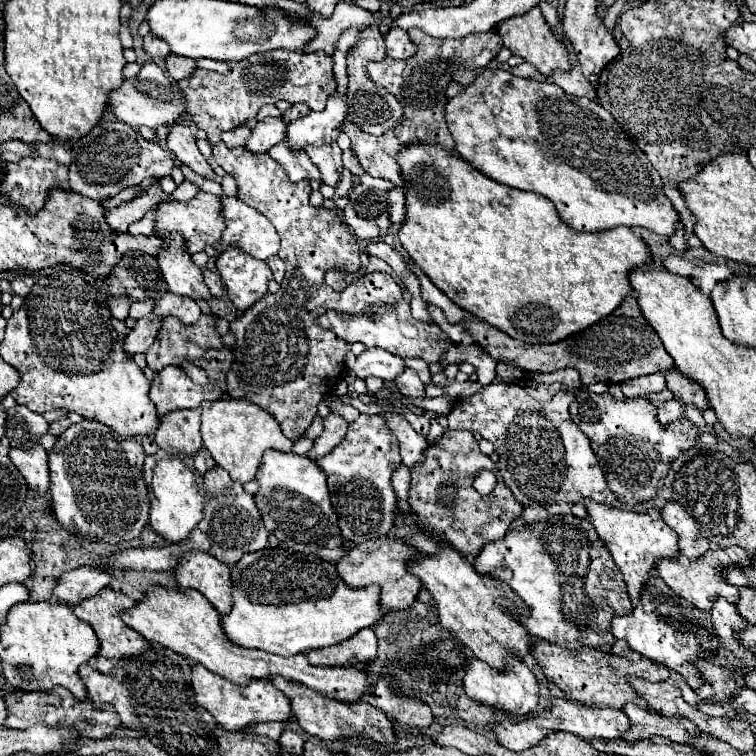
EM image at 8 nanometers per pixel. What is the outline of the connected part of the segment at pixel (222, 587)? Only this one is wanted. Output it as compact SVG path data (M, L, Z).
M190 552L176 566L180 590L198 590L224 616L232 610L230 568L206 552Z

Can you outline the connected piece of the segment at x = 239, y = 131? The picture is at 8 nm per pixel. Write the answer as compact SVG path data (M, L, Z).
M242 124L238 128L232 128L228 132L222 132L222 142L228 146L228 148L238 148L238 146L244 146L244 142L248 140L248 136L251 134L251 129Z

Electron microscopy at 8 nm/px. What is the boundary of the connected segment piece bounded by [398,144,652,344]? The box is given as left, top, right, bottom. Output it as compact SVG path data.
M412 144L408 148L402 148L398 154L398 162L402 168L402 176L404 176L404 188L406 188L406 222L400 228L400 242L404 246L404 250L410 254L410 258L424 270L424 274L460 308L468 310L470 314L478 316L480 320L496 326L498 330L506 332L510 338L514 340L522 340L528 344L552 344L552 342L560 342L572 334L578 334L580 330L596 324L598 320L602 320L604 316L612 314L622 302L624 298L632 292L628 274L632 270L642 268L644 264L652 262L650 256L650 248L646 246L646 242L642 238L638 238L630 228L626 226L618 226L612 230L604 230L604 232L594 232L594 234L584 234L584 232L576 232L572 230L568 224L564 224L554 208L554 204L534 192L524 192L524 190L514 190L510 186L498 184L486 176L482 176L482 172L474 170L468 162L464 162L462 158L450 156L448 152L444 152L440 146L430 146L430 144Z

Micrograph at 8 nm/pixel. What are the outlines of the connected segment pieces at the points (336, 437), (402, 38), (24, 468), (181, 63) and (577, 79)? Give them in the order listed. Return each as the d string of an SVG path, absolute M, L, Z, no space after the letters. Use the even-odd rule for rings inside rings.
M328 414L328 418L324 420L324 432L316 438L314 448L306 456L310 460L326 456L336 444L340 444L340 440L344 440L346 428L348 428L348 422L344 418L340 418L336 414Z
M390 28L386 36L386 54L394 60L406 60L408 56L414 56L416 46L408 38L408 34L402 28Z
M38 444L32 450L10 450L10 460L26 478L28 486L44 496L50 488L50 472L48 472L48 452Z
M170 54L170 56L164 58L164 62L166 62L166 72L168 72L168 76L172 76L174 80L186 78L186 76L190 76L192 70L194 70L194 62L192 62L190 58L184 58L184 56L174 56L174 54Z
M574 64L570 72L556 72L552 76L552 82L558 84L564 92L568 92L570 96L586 96L590 100L596 100L596 90L594 86L582 76L580 66Z

